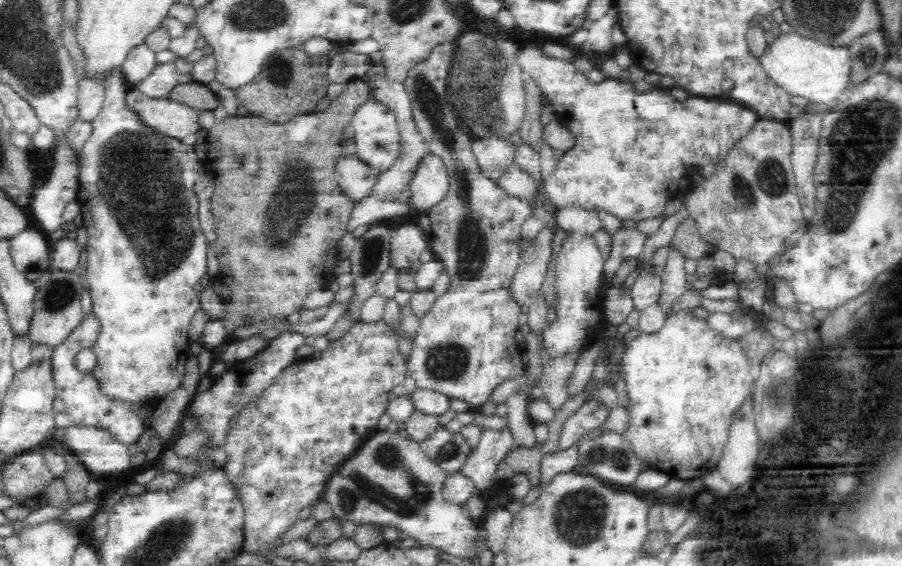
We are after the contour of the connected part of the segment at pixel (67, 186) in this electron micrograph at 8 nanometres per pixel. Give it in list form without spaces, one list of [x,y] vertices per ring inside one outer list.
[[[56,144],[53,152],[53,167],[49,172],[47,182],[43,187],[32,190],[28,207],[32,210],[32,216],[37,220],[36,226],[46,235],[50,235],[64,226],[62,216],[65,211],[65,206],[67,202],[74,200],[73,187],[76,184],[78,172],[72,166],[74,166],[74,163],[70,159],[70,149],[66,145]]]

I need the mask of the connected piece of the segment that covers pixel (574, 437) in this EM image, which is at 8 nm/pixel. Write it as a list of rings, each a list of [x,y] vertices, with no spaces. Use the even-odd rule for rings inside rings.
[[[588,401],[572,415],[558,434],[558,444],[554,451],[563,451],[570,448],[574,442],[580,440],[581,435],[602,425],[609,412],[607,407]]]

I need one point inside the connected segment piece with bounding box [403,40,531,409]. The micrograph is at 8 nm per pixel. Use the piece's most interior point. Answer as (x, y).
(469, 343)

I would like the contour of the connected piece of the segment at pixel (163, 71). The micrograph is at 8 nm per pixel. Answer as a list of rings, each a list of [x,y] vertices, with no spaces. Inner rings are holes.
[[[174,62],[160,63],[152,74],[137,84],[135,88],[150,98],[168,99],[171,90],[174,90],[178,84],[178,75]]]

